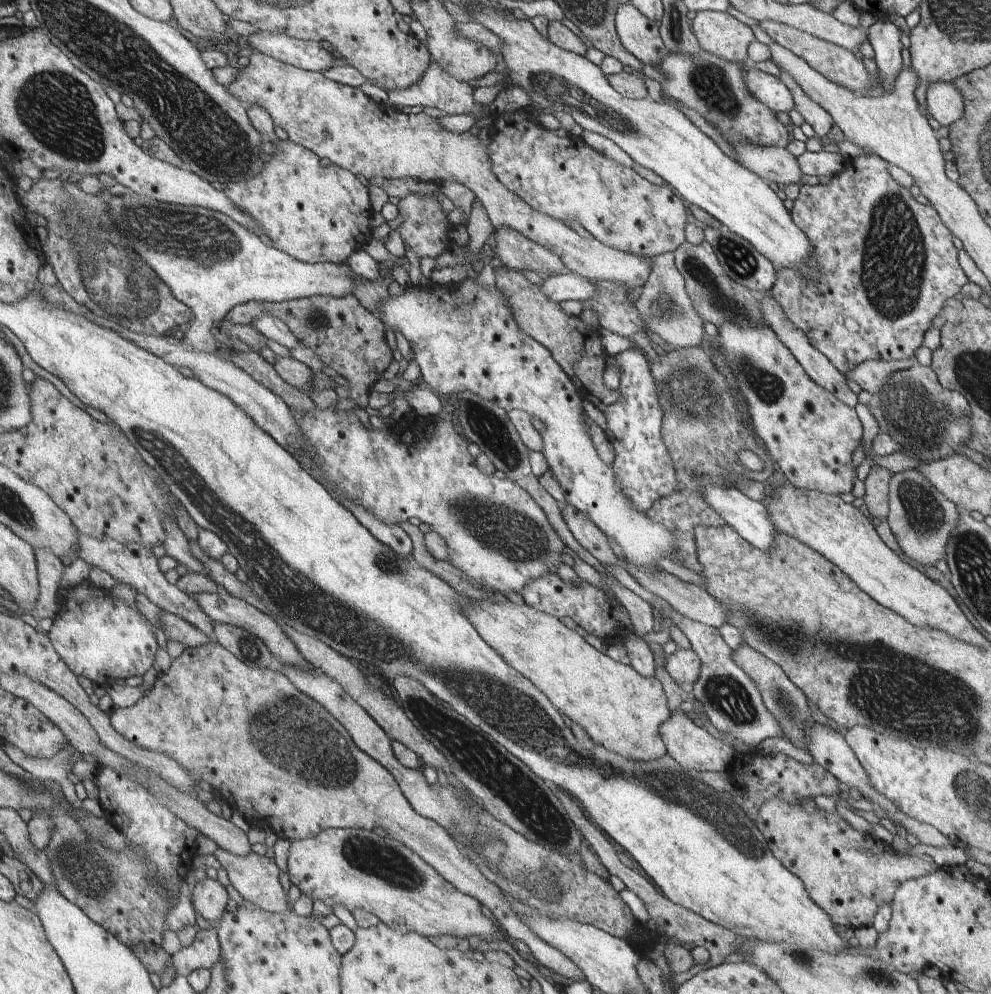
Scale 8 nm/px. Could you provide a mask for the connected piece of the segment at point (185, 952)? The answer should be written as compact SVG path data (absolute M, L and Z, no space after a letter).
M216 926L197 932L195 942L190 947L183 947L171 956L172 965L178 975L188 977L197 969L212 969L222 957L219 932Z

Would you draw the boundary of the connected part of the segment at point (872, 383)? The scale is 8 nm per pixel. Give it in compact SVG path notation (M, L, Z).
M914 354L906 360L866 360L844 376L847 380L855 381L863 391L873 395L880 392L882 384L890 378L890 374L909 369L916 363Z

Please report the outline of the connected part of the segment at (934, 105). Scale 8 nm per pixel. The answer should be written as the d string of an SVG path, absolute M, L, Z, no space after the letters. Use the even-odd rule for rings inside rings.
M954 81L929 84L926 99L928 114L936 127L950 127L965 115L964 96L954 88Z

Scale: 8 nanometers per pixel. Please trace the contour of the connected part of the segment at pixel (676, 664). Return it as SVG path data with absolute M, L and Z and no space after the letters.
M681 649L667 657L664 667L675 683L692 684L700 676L702 662L692 650Z

